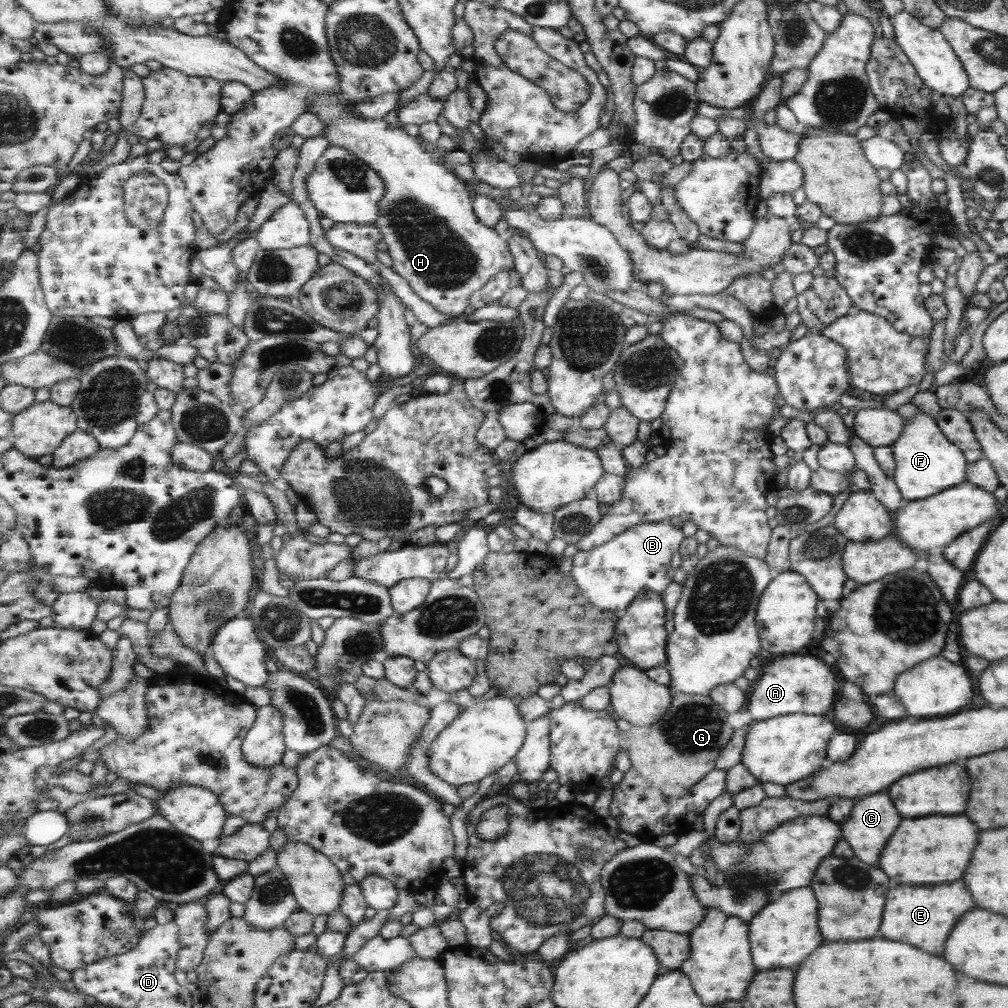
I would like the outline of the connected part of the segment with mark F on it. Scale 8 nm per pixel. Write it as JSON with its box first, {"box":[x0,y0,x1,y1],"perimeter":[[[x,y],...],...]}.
{"box":[889,411,967,501],"perimeter":[[[919,411],[919,414],[915,414],[915,416],[911,416],[909,419],[903,418],[903,428],[899,436],[897,436],[889,447],[894,462],[891,477],[893,482],[897,485],[898,492],[904,501],[910,499],[924,499],[941,492],[943,489],[964,482],[967,461],[957,446],[951,444],[951,442],[943,436],[943,433],[935,424],[935,419],[931,418],[931,416],[927,416],[927,414],[923,414],[923,412]]]}

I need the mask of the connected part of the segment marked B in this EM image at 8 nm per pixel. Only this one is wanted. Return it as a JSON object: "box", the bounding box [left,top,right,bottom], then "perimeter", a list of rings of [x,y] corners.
{"box":[571,520,683,614],"perimeter":[[[668,520],[636,524],[595,550],[579,550],[573,557],[571,575],[594,605],[622,614],[643,588],[661,595],[672,584],[669,568],[683,540],[681,527],[673,526]]]}

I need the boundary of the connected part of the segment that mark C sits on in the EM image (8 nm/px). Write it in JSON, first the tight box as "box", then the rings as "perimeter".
{"box":[840,793,899,864],"perimeter":[[[871,793],[862,798],[855,798],[851,814],[840,823],[840,838],[843,839],[853,851],[854,857],[865,864],[877,864],[877,856],[891,836],[893,828],[899,824],[899,814],[895,812],[891,800],[885,794]]]}

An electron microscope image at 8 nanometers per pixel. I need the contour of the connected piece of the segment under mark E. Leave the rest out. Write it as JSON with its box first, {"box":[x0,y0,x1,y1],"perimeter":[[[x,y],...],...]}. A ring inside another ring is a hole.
{"box":[878,880,973,954],"perimeter":[[[953,880],[949,884],[937,884],[931,888],[917,888],[917,886],[911,888],[907,884],[899,884],[891,888],[885,896],[878,937],[907,942],[929,954],[941,954],[947,932],[957,922],[957,916],[961,916],[961,912],[969,910],[971,906],[973,906],[971,896],[961,884],[961,880]]]}

